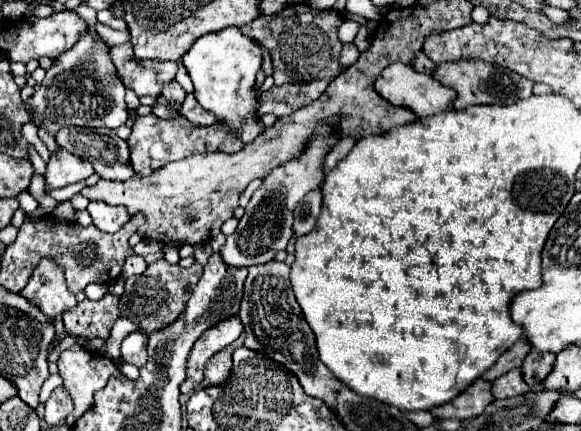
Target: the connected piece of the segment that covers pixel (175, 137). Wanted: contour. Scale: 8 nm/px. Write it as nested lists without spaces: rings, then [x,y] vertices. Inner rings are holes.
[[[153,114],[137,118],[127,144],[129,144],[129,152],[131,152],[131,168],[135,170],[135,174],[141,174],[141,176],[161,168],[163,158],[175,158],[175,156],[185,158],[187,154],[197,154],[197,152],[233,154],[243,148],[243,142],[237,142],[237,138],[233,138],[233,134],[229,134],[229,130],[225,130],[225,126],[221,126],[221,124],[213,124],[207,128],[195,128],[195,126],[189,126],[189,122],[185,122],[185,118],[181,118],[181,116],[163,120]],[[167,154],[175,154],[175,156],[167,156]]]

